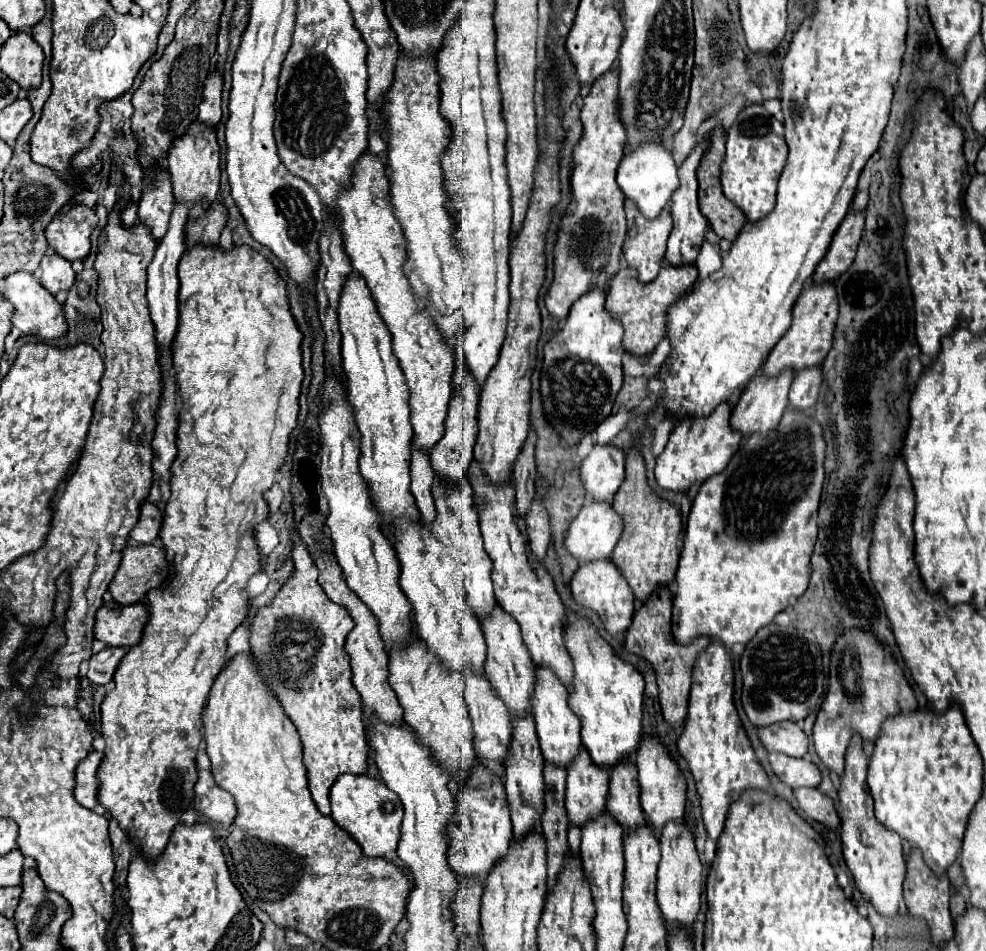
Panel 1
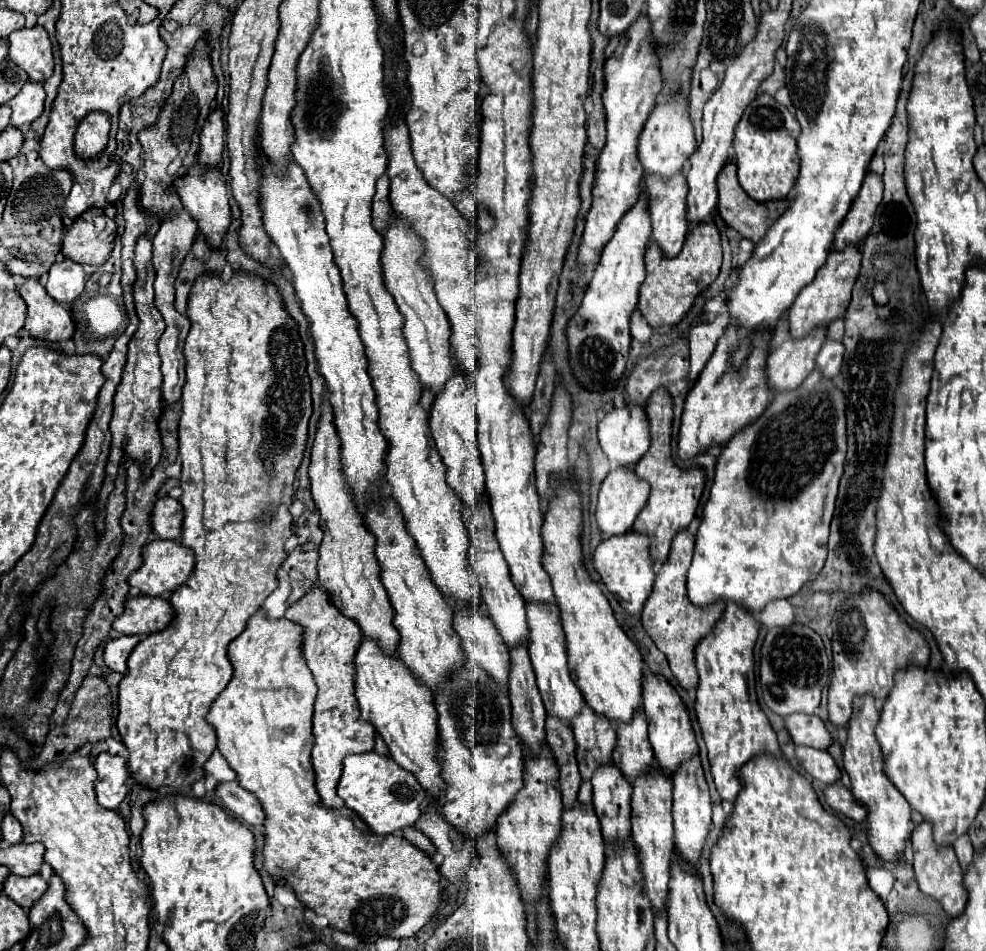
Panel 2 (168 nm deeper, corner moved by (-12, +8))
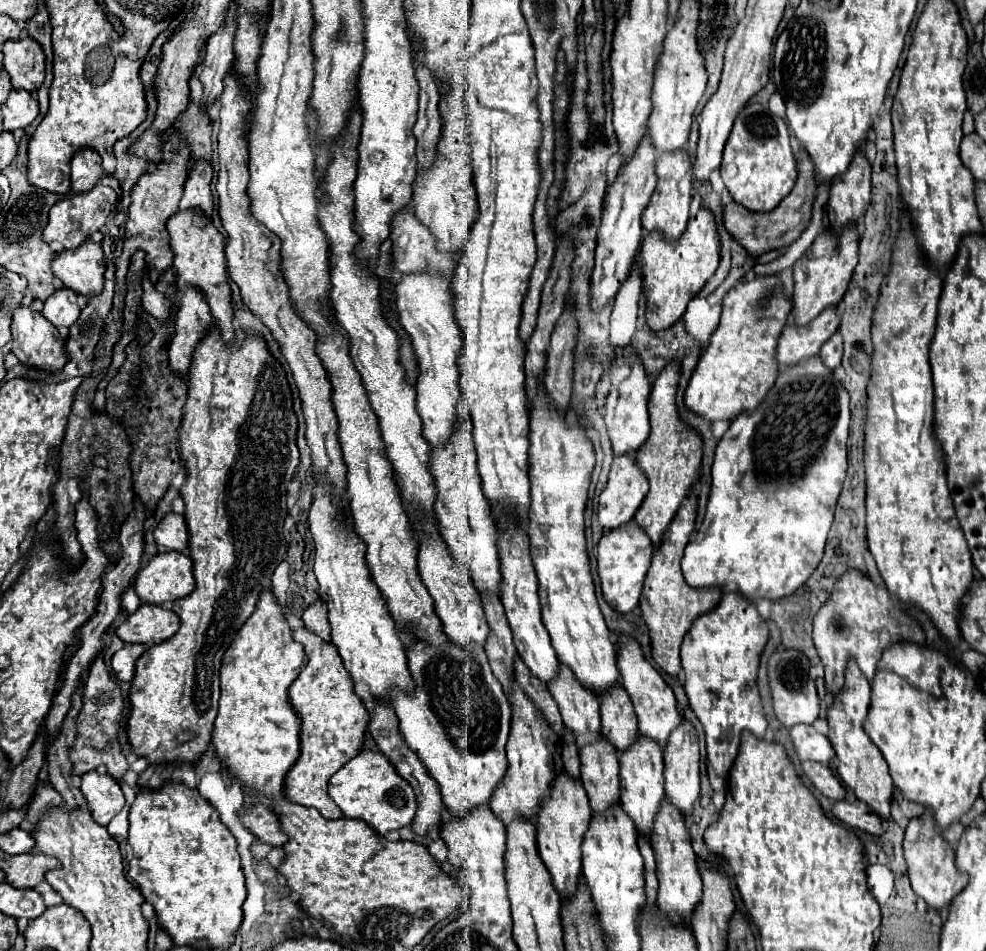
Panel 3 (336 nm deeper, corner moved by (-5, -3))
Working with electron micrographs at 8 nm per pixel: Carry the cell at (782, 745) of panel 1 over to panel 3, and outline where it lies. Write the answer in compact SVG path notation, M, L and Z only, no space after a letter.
M797 724L789 730L789 734L799 760L815 760L821 764L829 764L829 760L835 756L835 750L829 738L819 734L813 726Z

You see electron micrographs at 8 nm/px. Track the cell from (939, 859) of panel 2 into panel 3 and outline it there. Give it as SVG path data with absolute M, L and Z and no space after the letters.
M929 810L923 816L909 820L909 826L905 830L903 854L905 854L907 874L909 874L913 892L921 896L933 910L947 908L953 902L953 898L959 894L959 890L967 886L967 876L955 868L955 852L937 832L933 814Z

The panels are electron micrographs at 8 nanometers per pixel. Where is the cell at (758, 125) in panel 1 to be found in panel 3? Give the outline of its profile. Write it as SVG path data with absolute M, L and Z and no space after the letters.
M747 104L735 118L731 136L725 144L721 178L737 204L751 212L773 210L791 192L797 180L787 124L761 104Z

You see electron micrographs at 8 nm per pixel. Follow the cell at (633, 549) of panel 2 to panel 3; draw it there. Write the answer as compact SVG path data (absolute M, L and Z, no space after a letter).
M629 522L625 526L619 526L617 530L609 530L603 534L599 540L599 554L597 554L597 574L601 578L601 590L605 596L605 602L621 612L629 614L639 606L639 596L643 590L645 574L651 566L651 556L653 556L653 544L649 536L635 524Z

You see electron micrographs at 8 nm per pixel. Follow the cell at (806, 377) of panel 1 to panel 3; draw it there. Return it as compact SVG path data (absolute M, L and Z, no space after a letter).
M835 332L823 346L819 352L821 360L825 362L825 366L829 366L829 370L835 370L837 366L841 366L841 356L843 356L843 338L839 332Z

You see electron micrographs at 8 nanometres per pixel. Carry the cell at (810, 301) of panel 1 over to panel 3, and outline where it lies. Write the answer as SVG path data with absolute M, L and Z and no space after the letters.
M857 226L845 228L845 234L823 232L815 238L815 242L807 248L807 252L795 262L795 294L793 294L793 326L807 326L813 318L821 314L821 310L829 306L837 306L845 290L851 282L851 274L857 266L859 258L859 230Z

